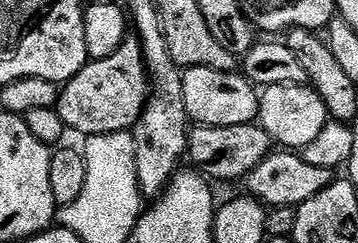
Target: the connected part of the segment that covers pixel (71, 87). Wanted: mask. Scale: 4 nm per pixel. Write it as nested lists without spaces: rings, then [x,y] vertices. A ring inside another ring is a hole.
[[[129,37],[111,57],[86,63],[75,78],[64,84],[57,96],[55,110],[63,117],[66,128],[70,132],[78,131],[81,137],[129,131],[139,121],[150,90],[149,70],[145,68],[141,44]]]

